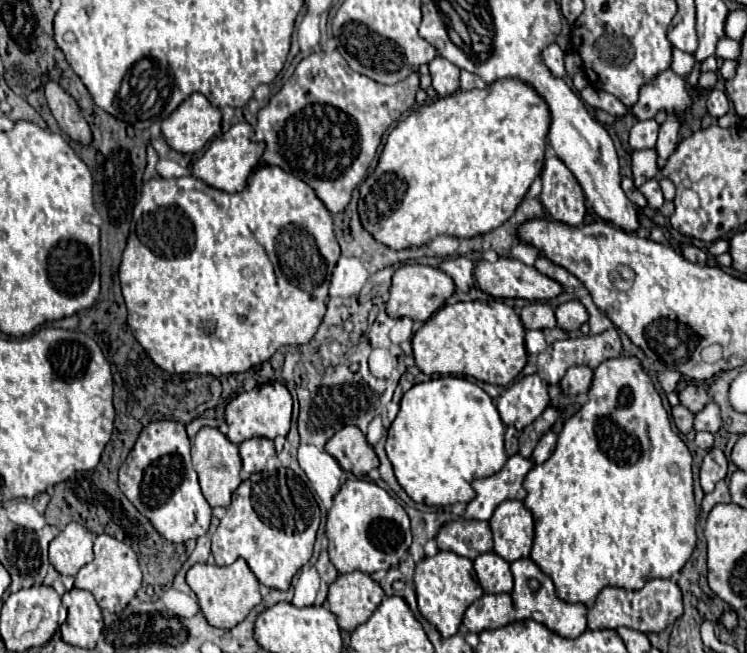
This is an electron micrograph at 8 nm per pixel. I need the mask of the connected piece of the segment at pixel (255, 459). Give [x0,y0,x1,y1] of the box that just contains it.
[239,439,275,475]

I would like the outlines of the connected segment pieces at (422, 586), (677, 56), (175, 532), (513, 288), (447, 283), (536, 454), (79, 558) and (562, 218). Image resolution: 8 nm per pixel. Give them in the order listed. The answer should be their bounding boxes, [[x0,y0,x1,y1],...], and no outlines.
[[413,551,483,637],[671,49,693,77],[119,421,211,543],[475,257,563,301],[387,265,455,321],[533,431,557,463],[49,523,93,575],[539,155,585,227]]

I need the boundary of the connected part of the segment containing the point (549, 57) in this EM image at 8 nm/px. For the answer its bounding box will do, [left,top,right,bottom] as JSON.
[543,43,565,77]

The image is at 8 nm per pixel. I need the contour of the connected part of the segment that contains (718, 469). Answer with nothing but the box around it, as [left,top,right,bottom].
[701,449,728,493]

